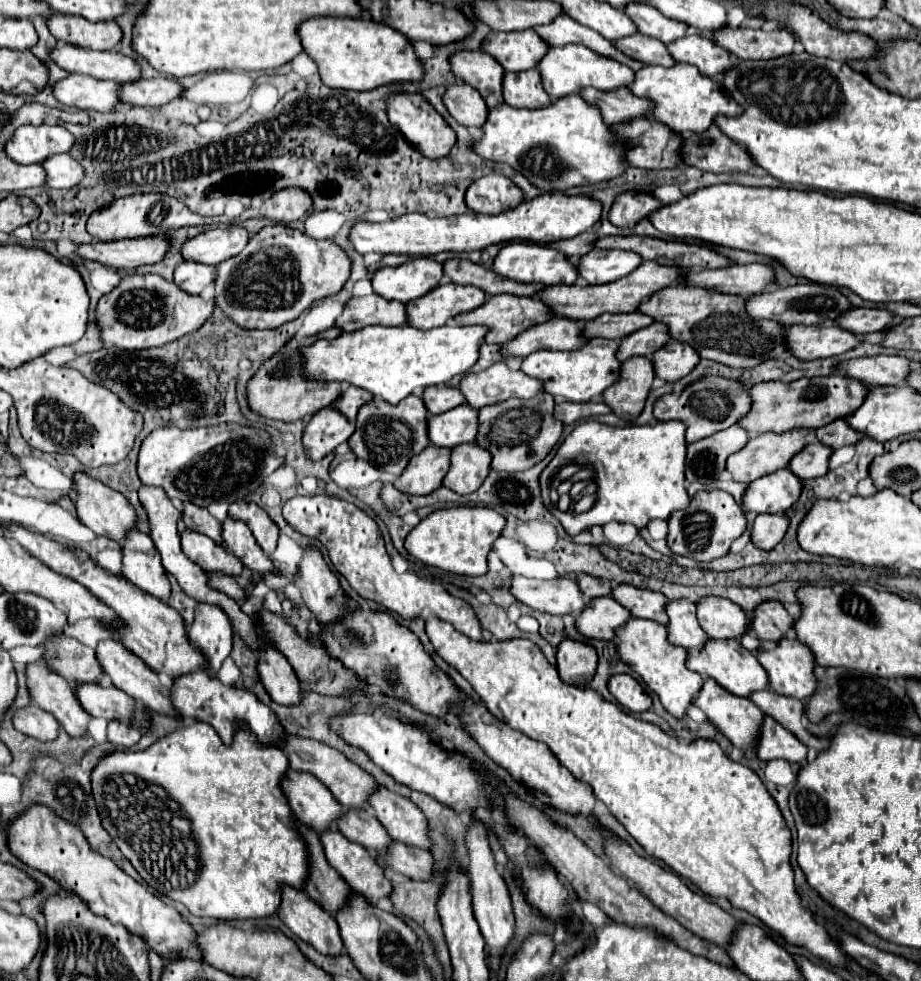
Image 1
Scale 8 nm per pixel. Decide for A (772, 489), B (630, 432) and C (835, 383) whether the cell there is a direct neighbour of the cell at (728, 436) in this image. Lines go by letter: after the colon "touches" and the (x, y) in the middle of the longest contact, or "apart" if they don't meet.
A: apart
B: touches (685, 464)
C: touches (745, 428)

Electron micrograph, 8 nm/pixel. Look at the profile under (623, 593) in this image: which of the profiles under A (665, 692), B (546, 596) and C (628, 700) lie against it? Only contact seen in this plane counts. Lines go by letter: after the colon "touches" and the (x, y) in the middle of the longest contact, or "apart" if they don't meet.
A: touches (650, 620)
B: apart
C: apart

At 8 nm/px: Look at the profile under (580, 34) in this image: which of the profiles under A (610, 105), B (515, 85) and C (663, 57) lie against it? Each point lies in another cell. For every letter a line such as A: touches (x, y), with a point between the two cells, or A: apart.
A: apart
B: apart
C: touches (625, 55)

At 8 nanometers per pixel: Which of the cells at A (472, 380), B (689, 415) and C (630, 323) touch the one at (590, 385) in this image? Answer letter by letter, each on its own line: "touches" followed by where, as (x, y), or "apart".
A: touches (532, 376)
B: apart
C: touches (605, 337)

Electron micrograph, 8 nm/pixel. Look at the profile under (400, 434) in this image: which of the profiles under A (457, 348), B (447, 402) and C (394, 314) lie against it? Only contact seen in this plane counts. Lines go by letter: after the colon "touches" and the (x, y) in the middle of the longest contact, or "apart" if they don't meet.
A: touches (390, 402)
B: touches (425, 406)
C: apart

